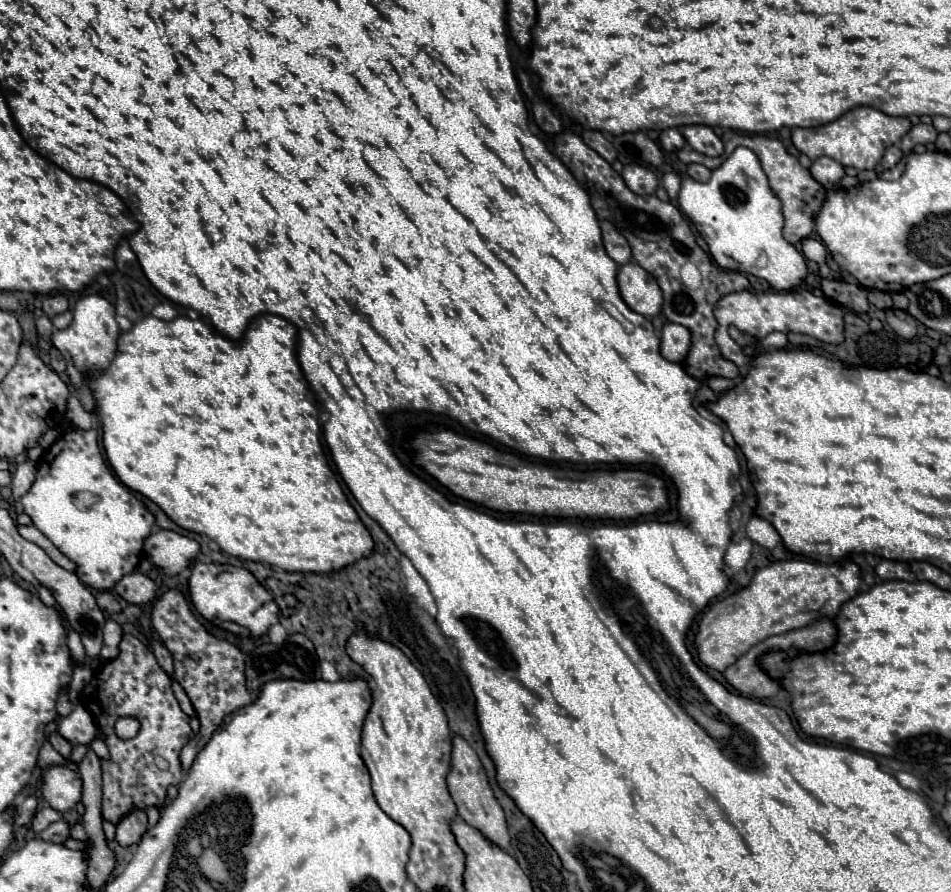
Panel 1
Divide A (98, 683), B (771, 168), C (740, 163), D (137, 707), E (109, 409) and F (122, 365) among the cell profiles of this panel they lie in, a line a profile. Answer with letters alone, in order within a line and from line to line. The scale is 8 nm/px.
A D
B
C
E F

